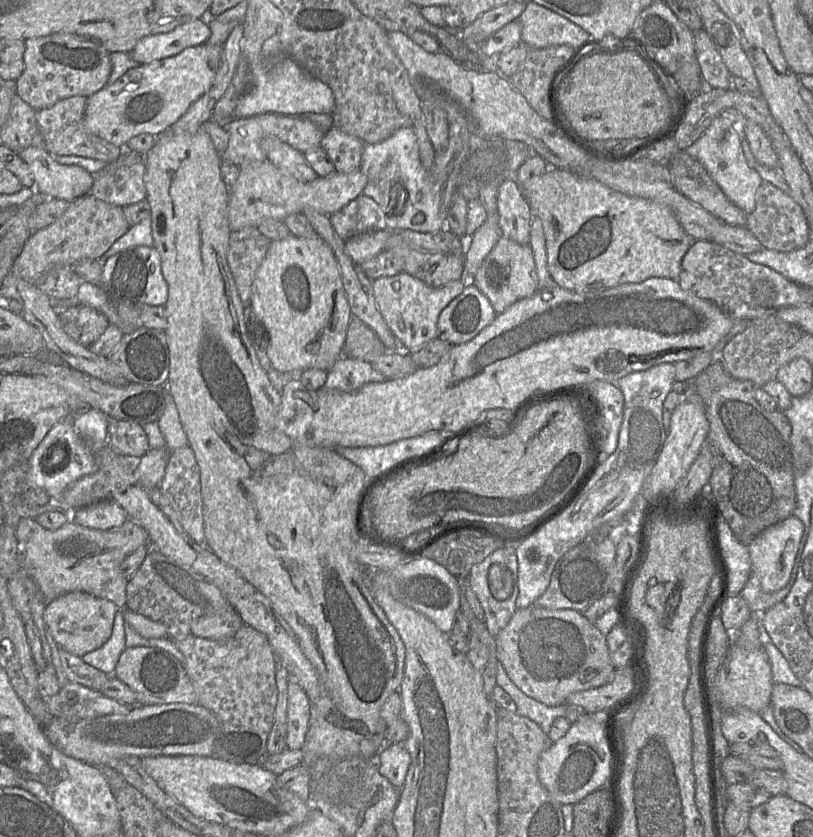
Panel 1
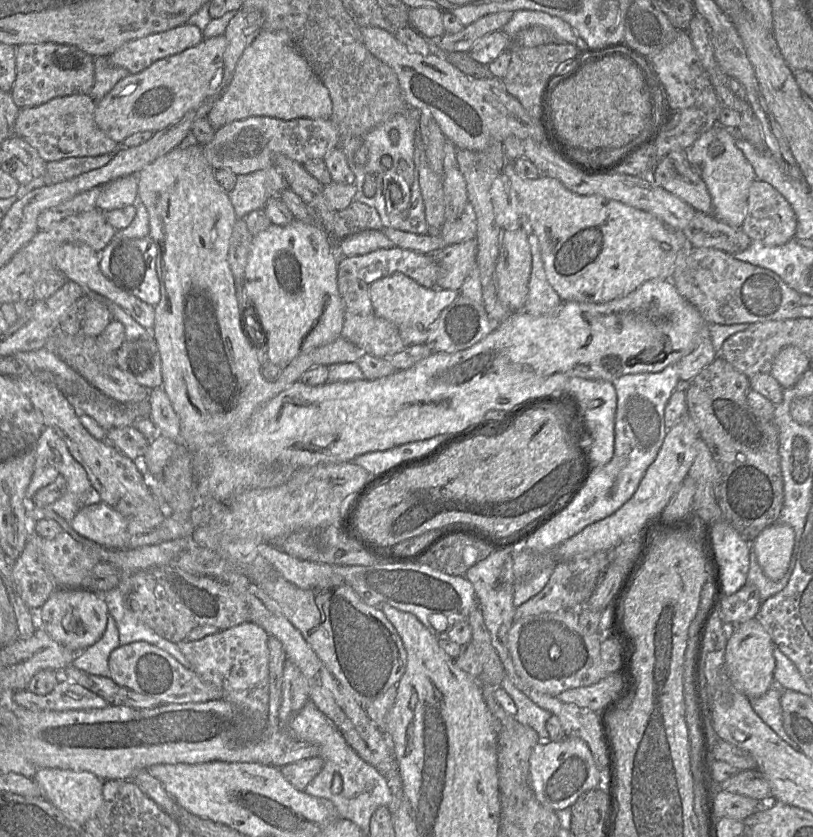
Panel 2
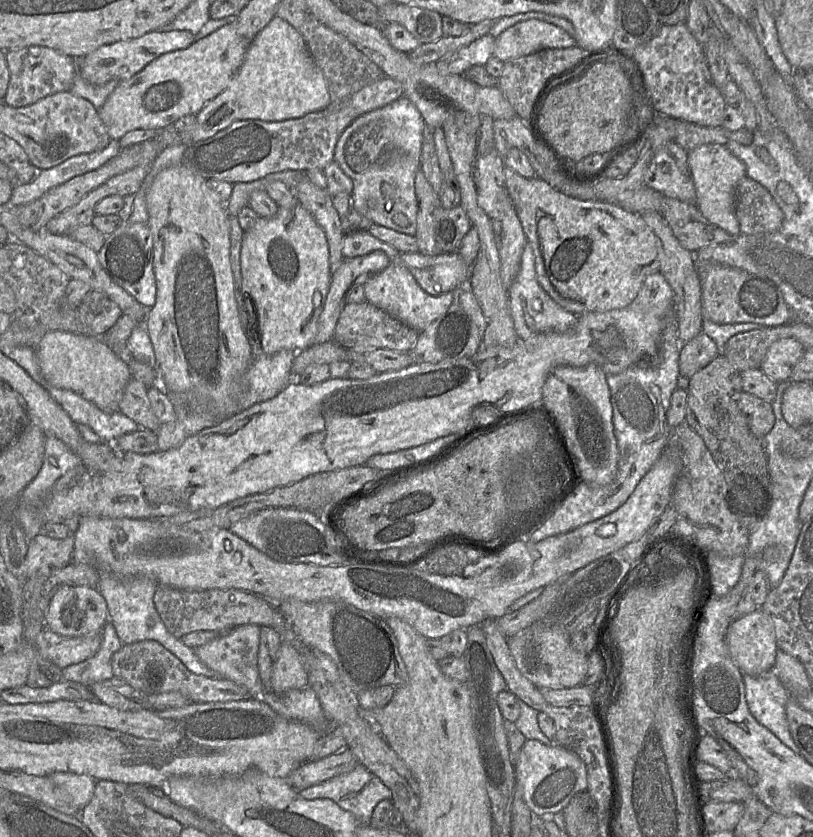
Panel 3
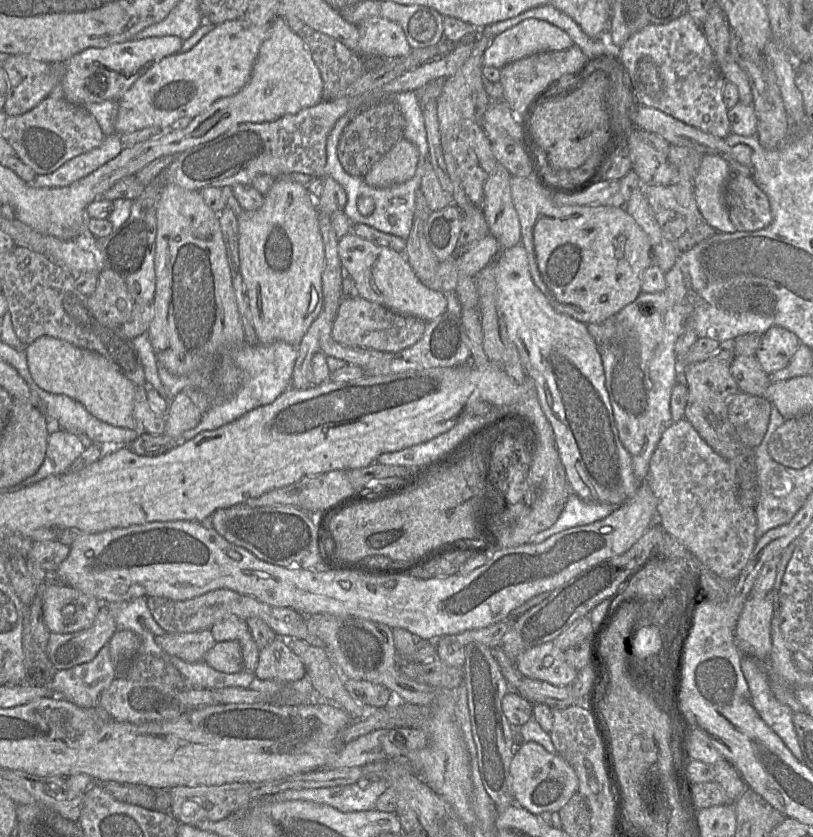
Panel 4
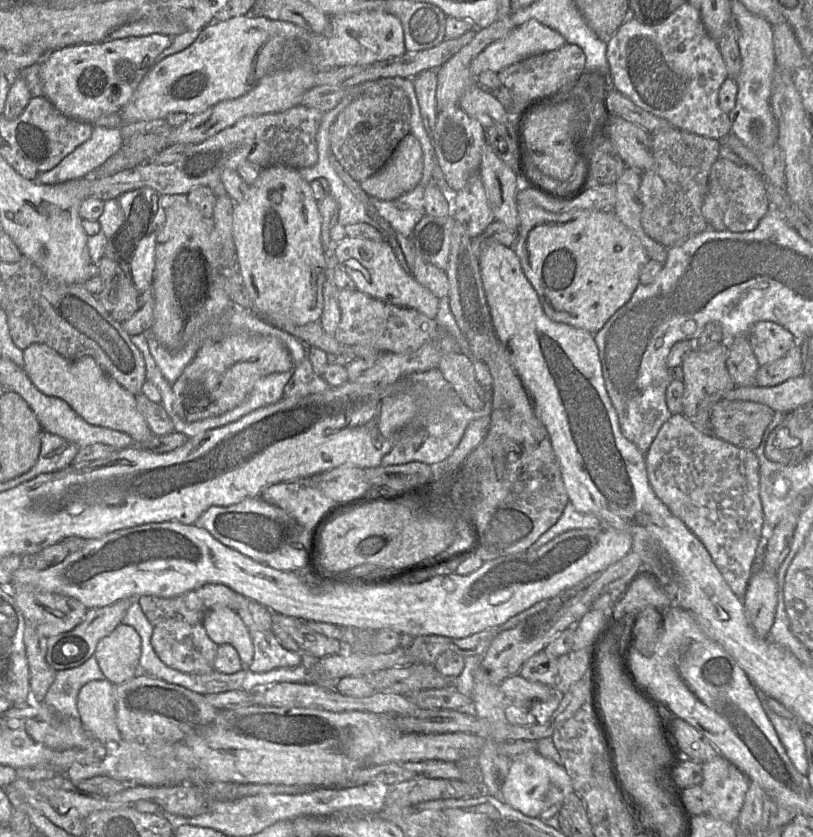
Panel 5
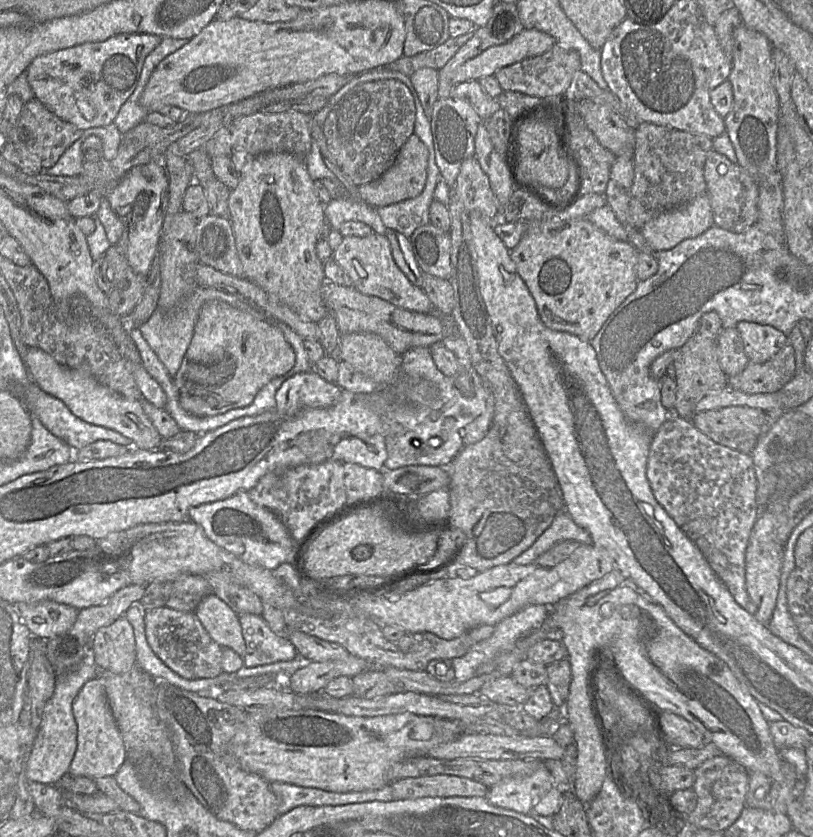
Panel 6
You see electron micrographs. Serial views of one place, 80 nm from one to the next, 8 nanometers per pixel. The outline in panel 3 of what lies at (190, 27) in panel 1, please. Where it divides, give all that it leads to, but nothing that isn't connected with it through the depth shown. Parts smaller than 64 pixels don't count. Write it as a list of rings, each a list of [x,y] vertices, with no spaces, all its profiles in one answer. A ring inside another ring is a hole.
[[[187,30],[151,31],[139,38],[99,47],[77,60],[77,73],[85,81],[97,86],[104,85],[110,80],[124,81],[142,71],[161,55],[186,49],[194,42],[195,35]]]

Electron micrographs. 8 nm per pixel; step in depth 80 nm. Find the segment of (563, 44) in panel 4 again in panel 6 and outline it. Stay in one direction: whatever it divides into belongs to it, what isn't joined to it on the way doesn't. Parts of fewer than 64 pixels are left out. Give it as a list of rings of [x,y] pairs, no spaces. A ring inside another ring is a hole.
[[[524,28],[506,43],[491,46],[461,64],[455,71],[453,85],[494,75],[498,69],[541,55],[554,45],[555,39],[549,34]]]

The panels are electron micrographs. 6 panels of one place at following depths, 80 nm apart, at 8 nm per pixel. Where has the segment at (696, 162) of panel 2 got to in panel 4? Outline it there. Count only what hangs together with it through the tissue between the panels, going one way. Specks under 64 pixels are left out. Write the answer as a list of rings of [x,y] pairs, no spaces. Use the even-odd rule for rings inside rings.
[[[705,154],[695,178],[697,207],[717,232],[733,233],[737,229],[729,218],[725,190],[732,174],[729,163],[720,155]]]

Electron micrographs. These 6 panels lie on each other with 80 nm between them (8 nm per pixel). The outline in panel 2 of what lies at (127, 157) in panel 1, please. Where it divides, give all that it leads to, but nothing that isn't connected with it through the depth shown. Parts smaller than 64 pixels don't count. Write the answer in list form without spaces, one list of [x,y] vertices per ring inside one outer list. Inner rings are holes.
[[[138,174],[115,179],[103,186],[98,196],[96,208],[103,212],[125,208],[138,201]]]

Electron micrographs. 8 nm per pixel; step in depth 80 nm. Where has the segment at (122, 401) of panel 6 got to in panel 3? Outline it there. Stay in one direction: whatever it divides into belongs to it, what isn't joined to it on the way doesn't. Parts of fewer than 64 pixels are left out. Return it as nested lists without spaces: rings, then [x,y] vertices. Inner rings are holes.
[[[51,331],[35,347],[35,354],[49,385],[76,392],[104,412],[119,411],[119,402],[131,375],[127,364],[102,338]]]

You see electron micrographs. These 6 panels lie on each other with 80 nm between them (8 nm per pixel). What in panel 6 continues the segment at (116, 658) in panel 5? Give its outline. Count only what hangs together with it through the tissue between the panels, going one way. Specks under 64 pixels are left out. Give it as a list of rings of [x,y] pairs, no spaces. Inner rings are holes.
[[[124,616],[94,634],[91,657],[100,671],[114,674],[129,672],[136,666],[133,628]]]

